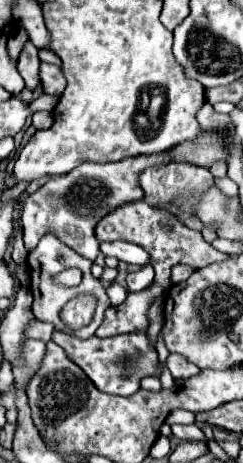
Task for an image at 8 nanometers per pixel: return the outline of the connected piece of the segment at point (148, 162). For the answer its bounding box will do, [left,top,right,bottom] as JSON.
[21,132,225,260]

